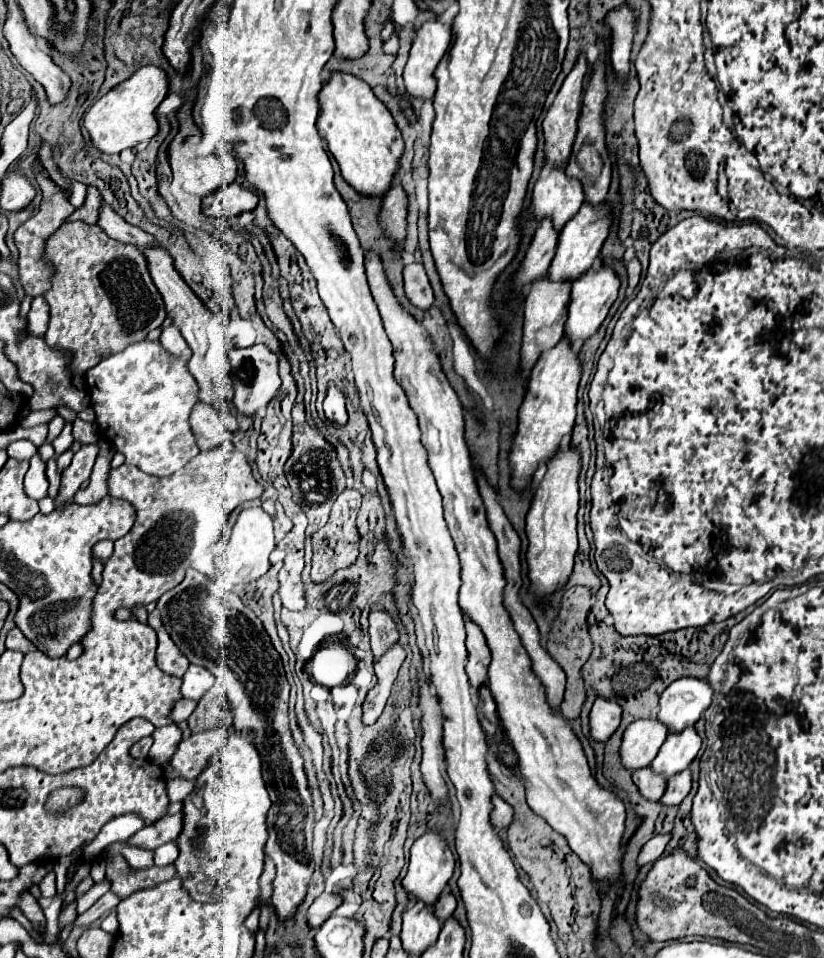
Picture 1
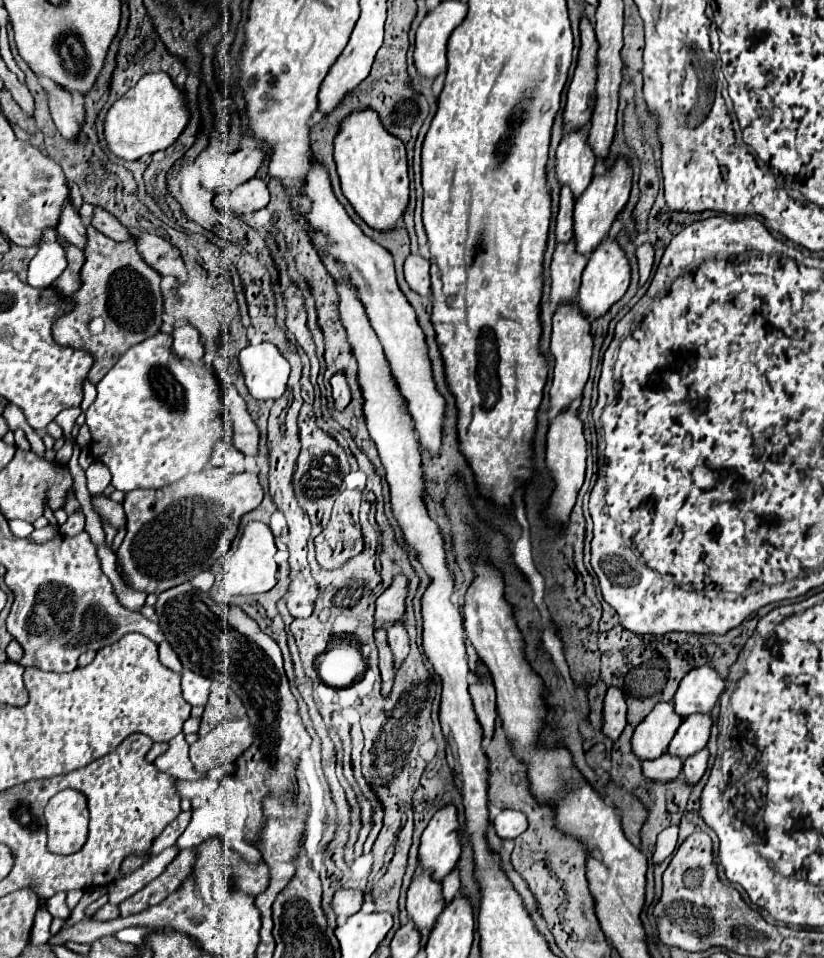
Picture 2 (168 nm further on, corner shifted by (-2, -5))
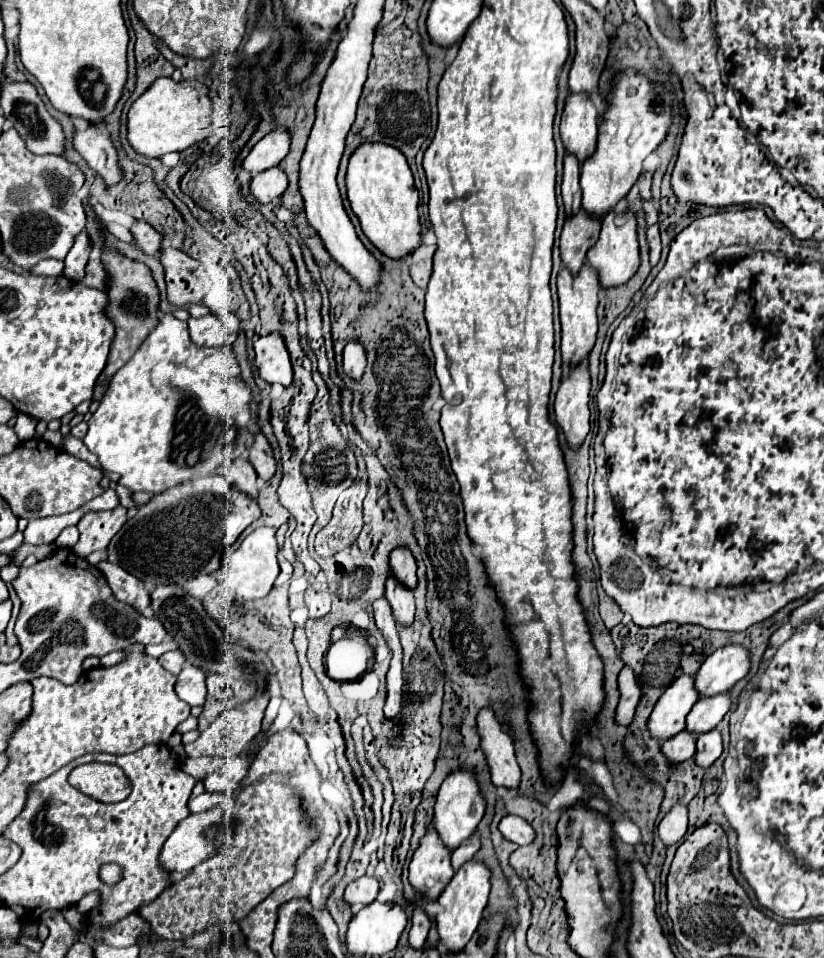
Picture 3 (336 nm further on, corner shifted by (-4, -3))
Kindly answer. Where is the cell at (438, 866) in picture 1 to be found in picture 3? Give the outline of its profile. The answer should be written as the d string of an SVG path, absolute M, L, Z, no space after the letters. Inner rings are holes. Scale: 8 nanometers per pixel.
M457 770L449 774L449 778L439 788L437 802L435 802L435 816L433 816L433 828L439 834L441 842L453 852L469 836L475 834L475 828L481 822L483 814L485 814L485 798L479 794L473 774L467 770Z

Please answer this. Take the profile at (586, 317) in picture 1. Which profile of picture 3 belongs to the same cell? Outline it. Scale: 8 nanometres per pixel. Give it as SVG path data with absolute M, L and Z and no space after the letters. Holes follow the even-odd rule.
M629 210L621 216L615 212L609 212L605 216L599 240L587 252L587 262L589 262L589 266L593 266L597 270L601 288L621 286L623 282L629 282L629 278L633 278L633 274L637 272L637 268L639 268L639 244L637 244L635 228L637 228L635 214Z

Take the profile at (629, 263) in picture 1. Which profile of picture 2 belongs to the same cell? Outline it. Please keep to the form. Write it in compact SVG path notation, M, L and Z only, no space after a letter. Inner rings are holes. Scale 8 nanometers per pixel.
M643 242L639 248L637 248L637 260L639 260L639 284L643 286L651 274L651 268L653 268L653 260L655 260L655 250L649 242Z

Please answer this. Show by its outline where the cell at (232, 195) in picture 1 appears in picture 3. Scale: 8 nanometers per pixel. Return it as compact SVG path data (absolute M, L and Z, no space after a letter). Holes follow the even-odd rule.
M269 168L257 174L249 186L253 198L261 204L269 204L275 198L279 198L285 192L285 188L287 188L287 176L279 168Z

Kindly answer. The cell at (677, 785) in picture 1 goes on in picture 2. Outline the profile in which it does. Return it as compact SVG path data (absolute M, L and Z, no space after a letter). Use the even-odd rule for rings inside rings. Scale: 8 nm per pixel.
M701 748L699 752L695 752L693 756L689 756L683 764L683 772L681 776L689 782L689 784L695 784L707 770L707 762L709 762L709 750L707 748Z

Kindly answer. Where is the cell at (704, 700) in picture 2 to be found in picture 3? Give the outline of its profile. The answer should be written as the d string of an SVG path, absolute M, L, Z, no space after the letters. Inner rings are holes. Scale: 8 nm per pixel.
M723 646L715 650L695 674L695 692L699 698L711 698L727 692L749 672L749 654L741 646Z

